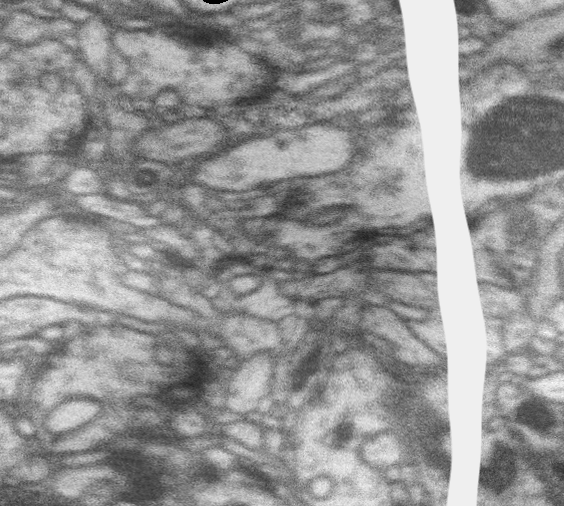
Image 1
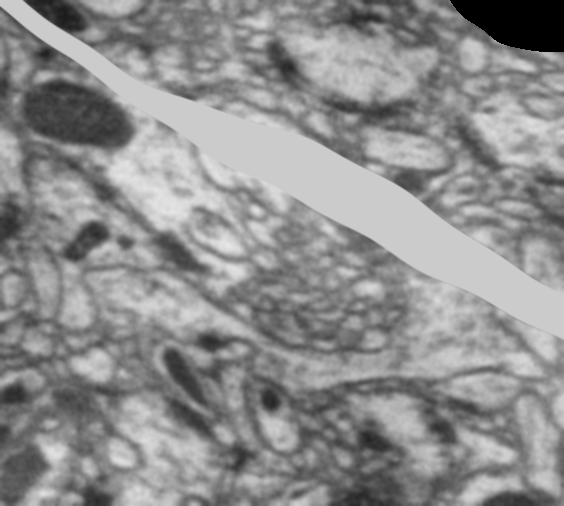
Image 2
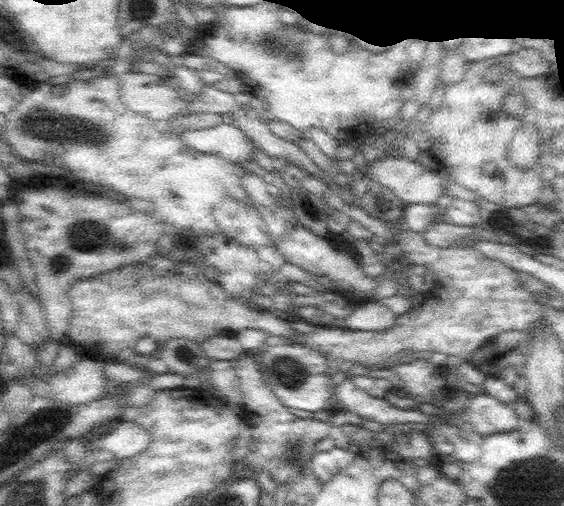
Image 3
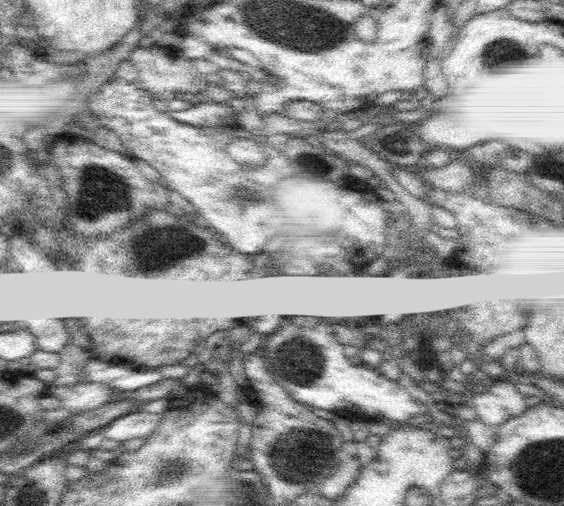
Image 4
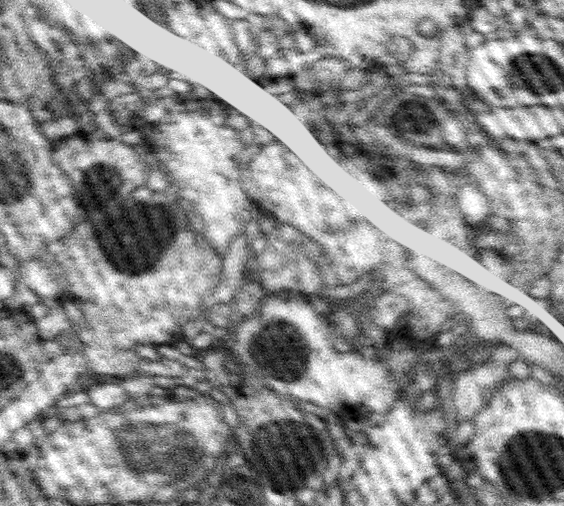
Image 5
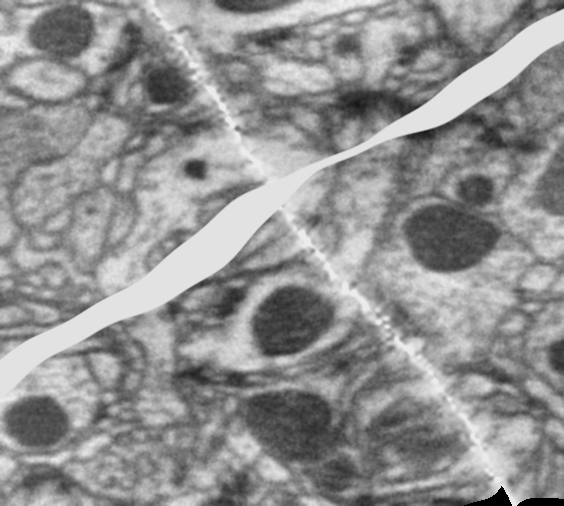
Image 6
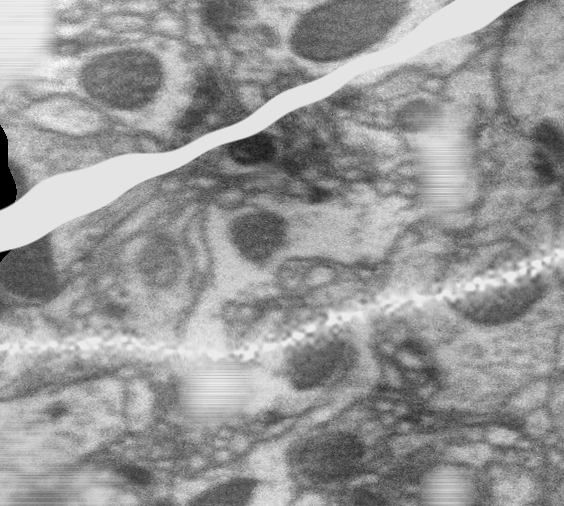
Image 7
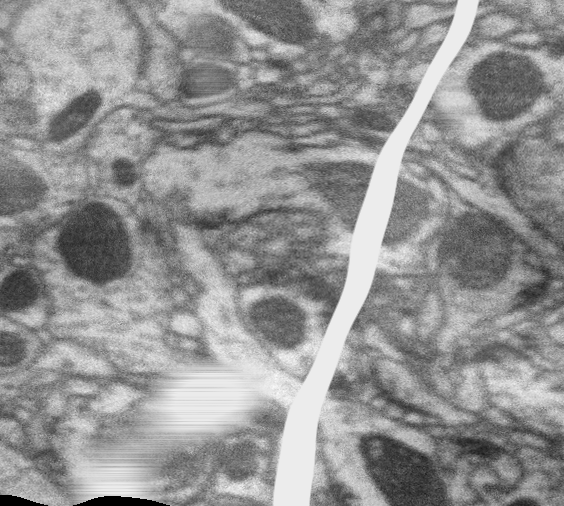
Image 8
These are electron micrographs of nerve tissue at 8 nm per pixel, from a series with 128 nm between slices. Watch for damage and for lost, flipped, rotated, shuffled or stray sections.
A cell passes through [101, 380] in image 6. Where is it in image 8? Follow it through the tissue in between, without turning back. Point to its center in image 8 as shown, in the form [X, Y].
[472, 397]

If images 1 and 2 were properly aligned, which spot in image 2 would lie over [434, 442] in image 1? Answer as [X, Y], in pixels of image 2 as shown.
[78, 439]

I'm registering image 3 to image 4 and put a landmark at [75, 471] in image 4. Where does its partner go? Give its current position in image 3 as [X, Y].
[60, 485]

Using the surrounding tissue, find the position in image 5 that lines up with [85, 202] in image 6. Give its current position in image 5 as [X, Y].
[502, 227]

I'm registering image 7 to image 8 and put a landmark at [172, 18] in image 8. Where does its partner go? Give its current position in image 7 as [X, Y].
[463, 54]

